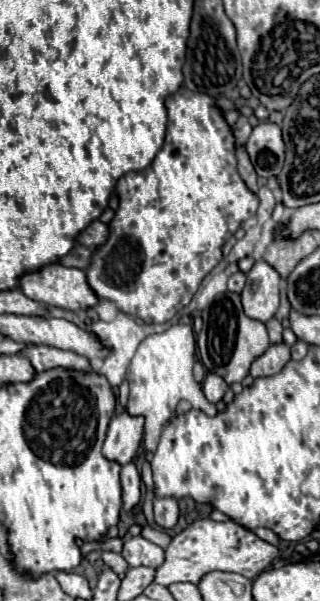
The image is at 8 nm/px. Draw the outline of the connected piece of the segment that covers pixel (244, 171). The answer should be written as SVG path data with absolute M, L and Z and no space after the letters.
M239 146L239 148L237 148L237 160L239 160L239 174L241 174L243 182L245 182L253 192L257 192L257 190L259 190L259 186L257 186L257 174L255 174L255 170L253 170L253 164L251 164L247 152L245 152L245 146Z

